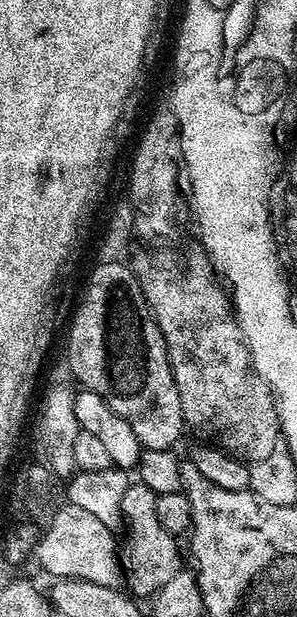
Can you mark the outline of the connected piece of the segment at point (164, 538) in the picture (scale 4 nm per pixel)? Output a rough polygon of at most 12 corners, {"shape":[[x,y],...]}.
{"shape":[[131,481],[126,522],[138,600],[157,594],[184,568],[179,539],[156,516],[158,495]]}

